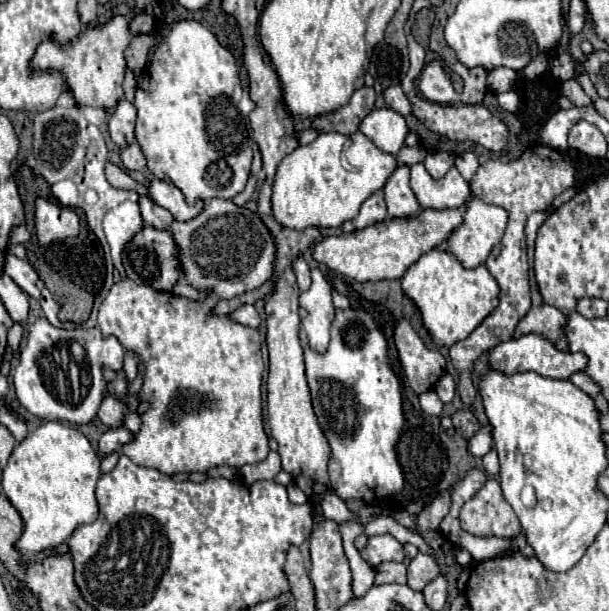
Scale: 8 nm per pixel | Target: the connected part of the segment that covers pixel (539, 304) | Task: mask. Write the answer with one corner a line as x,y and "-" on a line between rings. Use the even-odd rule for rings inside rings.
531,274
531,298
533,298
533,306
527,312
527,316
517,324
515,336
519,338
523,334
539,334
543,338
547,338
549,342
553,342
553,346
557,350
567,350
567,338
563,338
563,322
565,322
565,314
561,310
557,310
555,306
549,306
543,302
537,286
535,286
535,278

